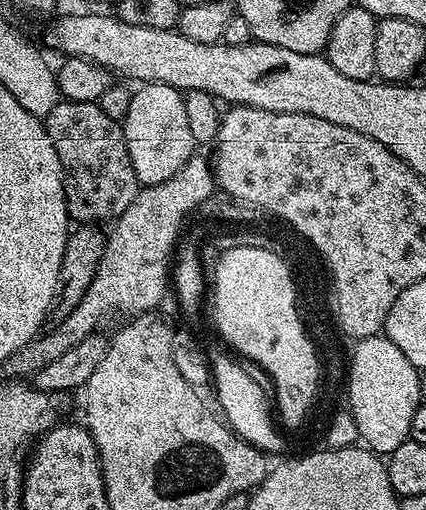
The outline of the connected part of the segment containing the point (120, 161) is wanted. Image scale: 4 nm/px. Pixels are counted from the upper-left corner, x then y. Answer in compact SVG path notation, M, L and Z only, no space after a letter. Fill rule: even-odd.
M60 100L43 119L46 133L57 151L63 171L63 191L68 216L80 224L115 220L133 203L140 191L139 180L129 159L128 145L120 122L109 118L96 102Z

